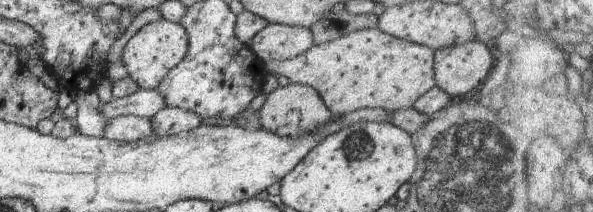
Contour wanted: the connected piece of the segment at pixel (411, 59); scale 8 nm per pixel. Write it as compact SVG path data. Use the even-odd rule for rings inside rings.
M378 28L357 30L336 40L314 44L306 53L297 55L286 61L265 61L268 73L274 76L285 75L289 81L314 88L320 95L324 105L330 109L333 117L344 113L352 113L364 107L374 107L396 111L412 108L414 102L435 86L433 76L434 51L422 44L416 44L402 38L387 34Z

